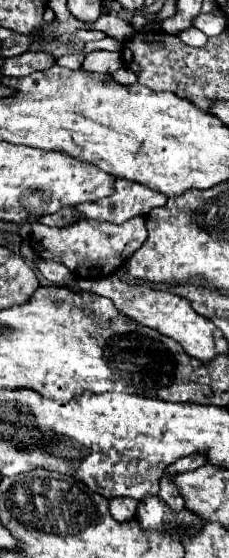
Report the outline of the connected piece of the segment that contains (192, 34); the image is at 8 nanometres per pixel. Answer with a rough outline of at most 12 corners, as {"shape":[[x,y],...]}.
{"shape":[[194,27],[178,33],[192,47],[204,47],[208,37]]}

